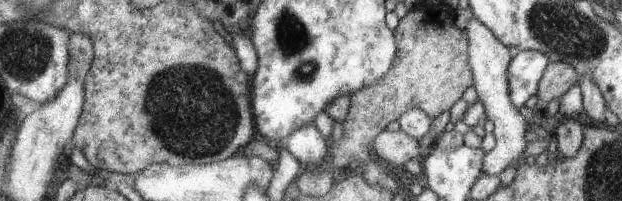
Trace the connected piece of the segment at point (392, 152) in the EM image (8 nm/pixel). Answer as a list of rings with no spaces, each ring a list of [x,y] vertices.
[[[383,130],[372,140],[371,148],[380,163],[399,166],[409,159],[419,158],[418,141],[401,130],[396,132]]]

